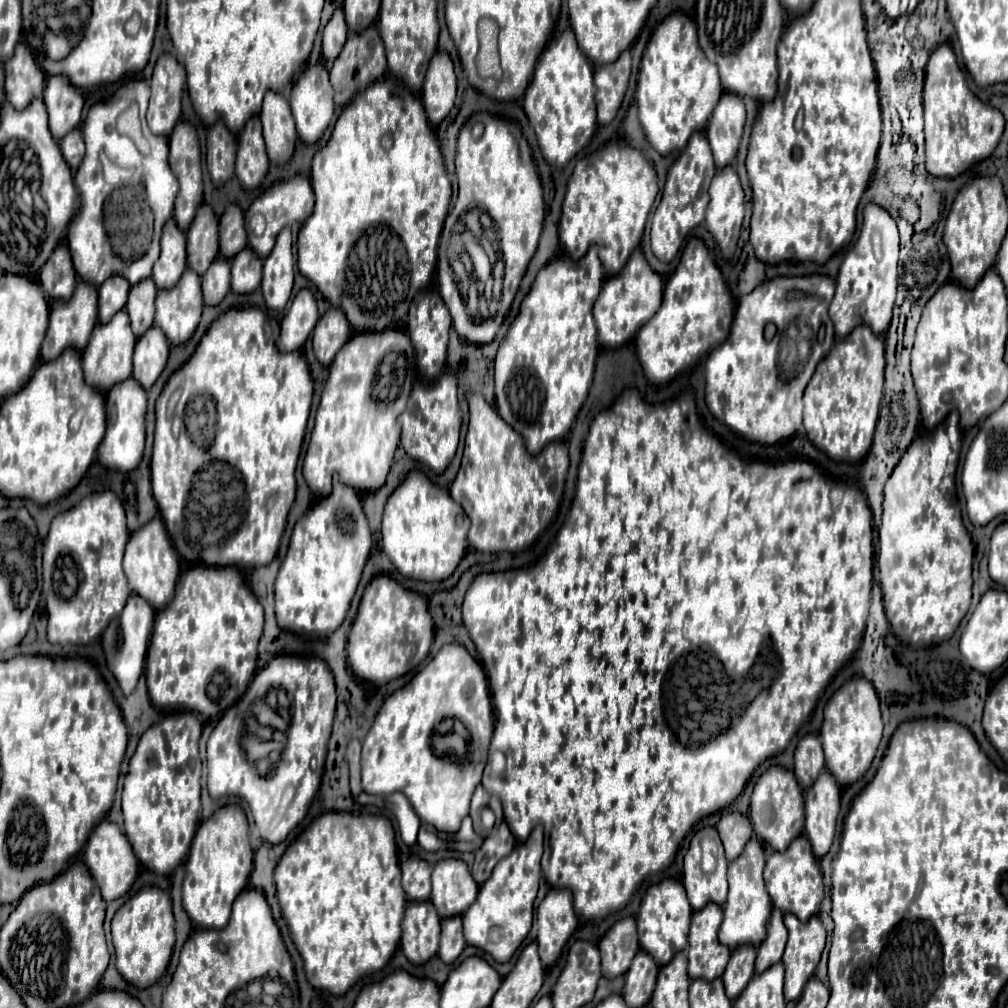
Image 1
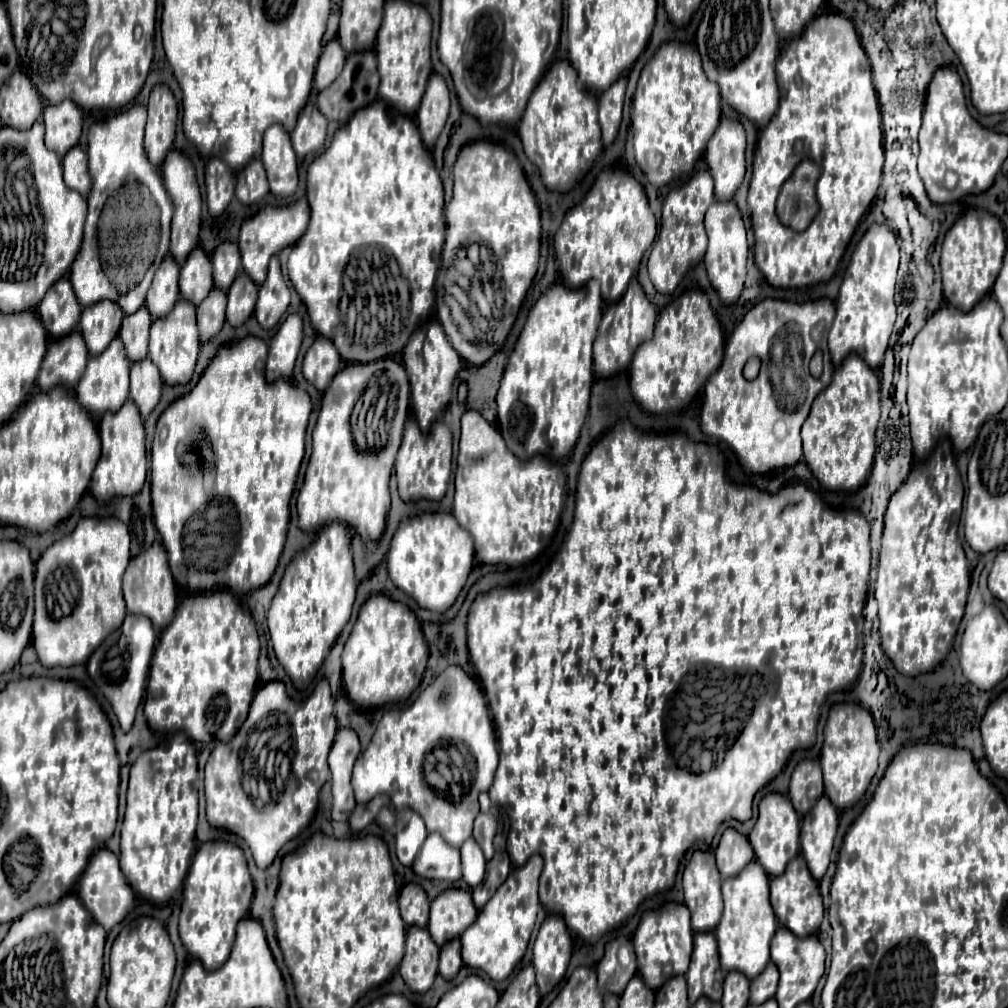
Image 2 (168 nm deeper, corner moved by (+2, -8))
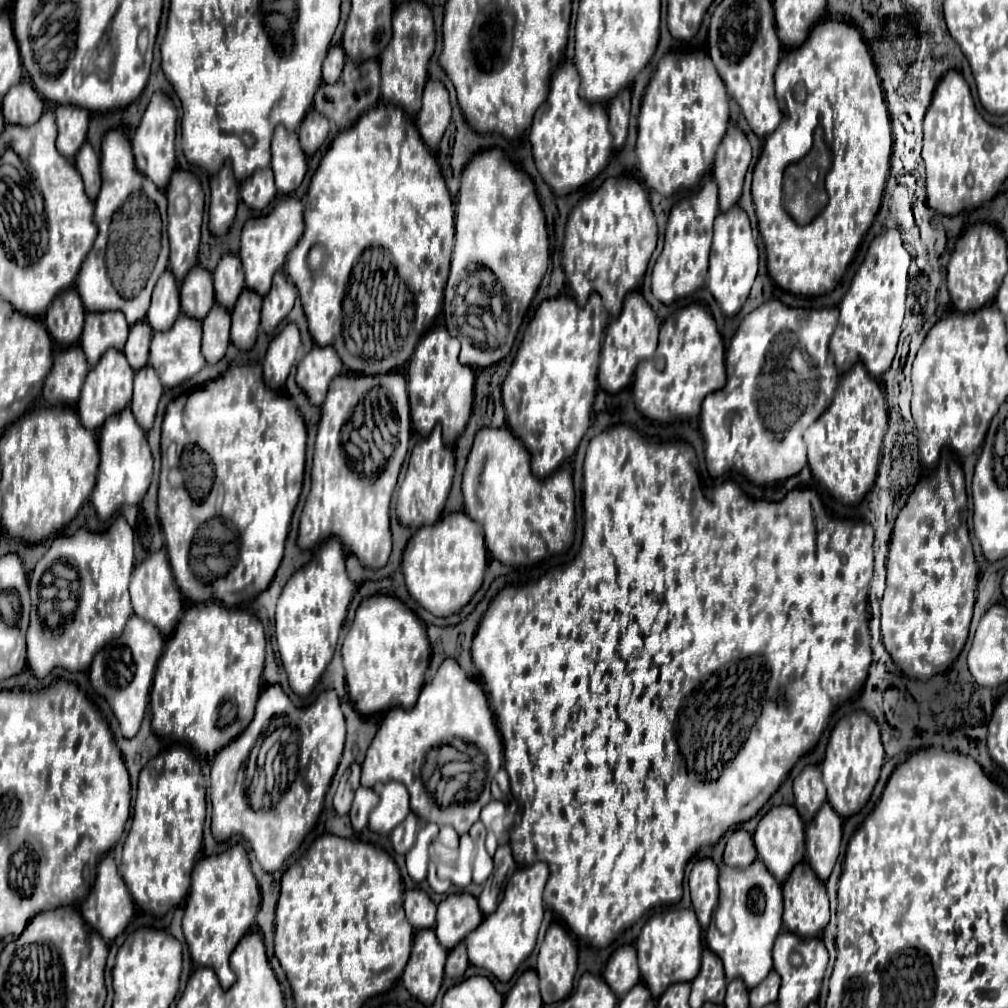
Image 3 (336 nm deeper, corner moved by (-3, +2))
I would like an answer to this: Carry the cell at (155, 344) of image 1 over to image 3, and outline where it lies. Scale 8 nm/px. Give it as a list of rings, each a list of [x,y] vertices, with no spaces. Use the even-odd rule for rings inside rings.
[[[145,366],[143,370],[135,372],[135,392],[133,392],[131,410],[133,410],[137,424],[145,432],[151,430],[153,426],[161,394],[163,394],[163,386],[155,370],[151,370],[151,366]]]

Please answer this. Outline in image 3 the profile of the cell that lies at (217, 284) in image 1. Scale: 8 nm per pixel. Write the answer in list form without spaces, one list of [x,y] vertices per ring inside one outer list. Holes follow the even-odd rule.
[[[219,304],[211,308],[211,314],[201,322],[203,328],[203,356],[209,364],[217,364],[229,346],[229,326],[231,326],[231,316],[227,310],[223,310]]]

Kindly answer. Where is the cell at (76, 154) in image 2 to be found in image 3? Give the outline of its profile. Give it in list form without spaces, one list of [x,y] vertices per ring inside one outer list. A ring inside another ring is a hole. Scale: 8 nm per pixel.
[[[87,142],[87,146],[83,146],[83,150],[79,150],[79,154],[75,156],[75,168],[85,182],[85,194],[91,202],[95,202],[95,198],[99,196],[99,190],[101,190],[99,166],[101,166],[99,156],[91,148],[91,144]]]

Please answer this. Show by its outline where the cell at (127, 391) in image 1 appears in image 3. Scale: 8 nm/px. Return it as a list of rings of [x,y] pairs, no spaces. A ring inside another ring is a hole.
[[[131,408],[123,410],[119,418],[107,418],[107,426],[99,430],[99,474],[97,484],[91,494],[91,504],[97,512],[97,518],[105,522],[111,518],[121,506],[135,506],[143,500],[149,484],[151,484],[151,470],[153,470],[153,456],[147,444],[147,436],[139,430]]]

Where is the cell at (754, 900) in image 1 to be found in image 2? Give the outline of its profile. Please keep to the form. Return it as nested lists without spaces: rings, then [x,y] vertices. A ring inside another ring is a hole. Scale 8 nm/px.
[[[752,860],[738,876],[726,878],[722,882],[724,912],[720,924],[716,926],[720,964],[722,970],[742,972],[750,980],[758,976],[758,972],[762,972],[762,968],[766,968],[766,964],[770,962],[770,942],[778,926],[768,900],[768,882],[770,878],[766,870],[756,860]]]

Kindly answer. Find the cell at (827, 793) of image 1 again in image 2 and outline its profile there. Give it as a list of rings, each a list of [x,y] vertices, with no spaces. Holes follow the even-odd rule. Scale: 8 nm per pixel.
[[[822,796],[816,806],[802,820],[800,848],[808,862],[810,874],[820,880],[828,868],[834,836],[838,828],[838,810],[830,798]]]

